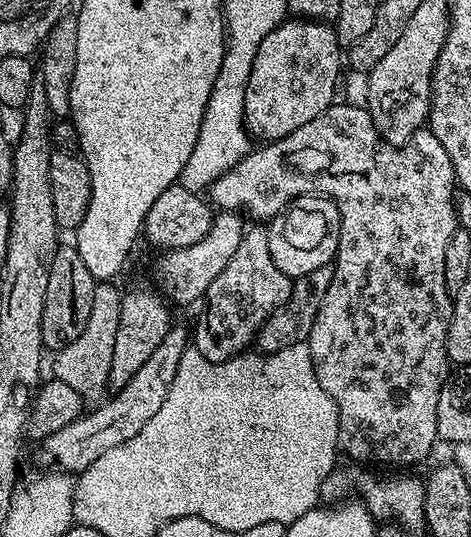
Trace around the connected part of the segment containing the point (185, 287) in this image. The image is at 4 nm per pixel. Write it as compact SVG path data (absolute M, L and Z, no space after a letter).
M220 212L215 215L210 232L198 244L190 244L190 248L178 248L161 253L160 263L156 266L156 274L160 277L159 289L173 303L196 302L199 303L204 295L208 293L210 284L226 264L230 264L230 256L238 248L246 229L246 222L239 213Z

